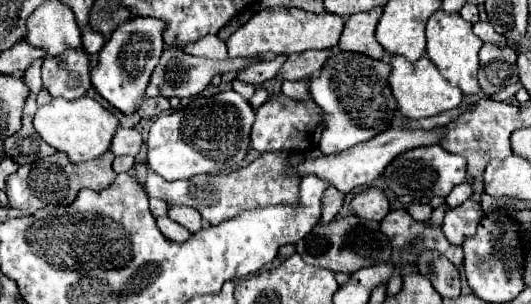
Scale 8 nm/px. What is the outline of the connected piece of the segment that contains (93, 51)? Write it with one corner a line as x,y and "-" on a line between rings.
83,30
83,50
89,54
89,56
97,56
97,52
101,50
103,46
103,38
101,34
93,32
93,30

